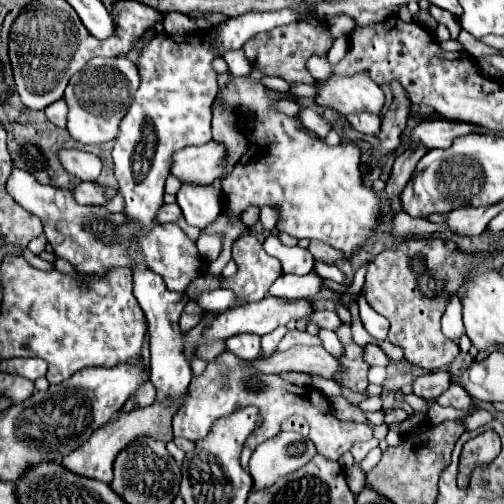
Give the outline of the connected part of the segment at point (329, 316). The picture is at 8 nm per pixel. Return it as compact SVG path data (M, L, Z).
M316 311L312 317L304 319L302 323L308 323L308 321L314 321L314 323L318 323L320 327L324 327L324 329L332 329L332 331L336 331L336 329L342 325L340 317L338 317L336 313L332 313L332 311Z

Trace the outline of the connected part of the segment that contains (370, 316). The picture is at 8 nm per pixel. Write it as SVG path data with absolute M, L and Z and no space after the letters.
M362 294L358 296L358 306L360 319L362 319L366 331L368 331L376 341L384 341L384 339L388 337L388 321L386 321L382 315L374 313L374 311L368 307L368 303Z

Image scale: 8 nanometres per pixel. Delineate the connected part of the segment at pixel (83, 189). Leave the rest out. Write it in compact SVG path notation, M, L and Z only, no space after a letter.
M80 183L74 189L74 197L80 205L106 205L108 199L104 199L104 187L100 183Z

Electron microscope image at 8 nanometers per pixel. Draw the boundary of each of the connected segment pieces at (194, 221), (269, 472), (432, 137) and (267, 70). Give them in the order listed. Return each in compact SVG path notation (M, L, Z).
M182 183L178 191L178 205L188 225L204 231L222 213L222 191L212 185L192 187L190 183Z
M278 433L276 437L260 443L250 457L248 473L254 481L252 489L270 487L276 479L298 471L316 453L310 439L300 439L298 433Z
M432 119L432 121L420 121L420 125L412 131L412 143L420 143L428 149L440 147L446 149L452 145L454 139L464 137L468 133L478 133L482 127L476 127L476 123L452 123L446 119Z
M296 21L284 27L276 27L272 31L260 33L252 39L248 39L248 43L244 43L244 53L246 59L250 61L252 69L258 69L260 73L264 73L266 77L280 77L284 81L292 83L316 83L316 79L310 75L310 71L306 69L306 61L312 55L326 55L330 51L334 43L334 37L328 29L310 25L308 21Z

